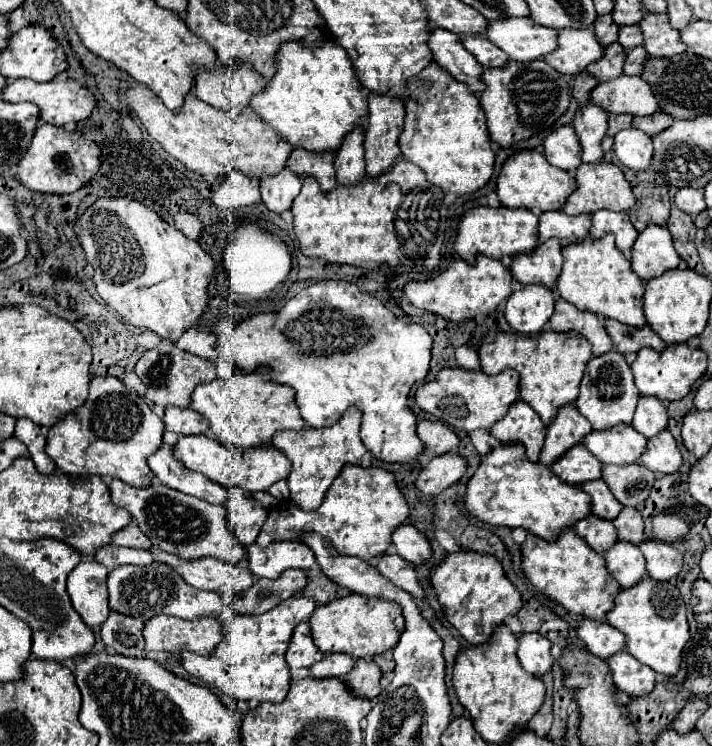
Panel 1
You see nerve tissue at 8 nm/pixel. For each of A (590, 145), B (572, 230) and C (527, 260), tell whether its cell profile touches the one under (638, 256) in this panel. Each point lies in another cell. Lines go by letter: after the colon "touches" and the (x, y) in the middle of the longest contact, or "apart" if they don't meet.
A: apart
B: apart
C: apart

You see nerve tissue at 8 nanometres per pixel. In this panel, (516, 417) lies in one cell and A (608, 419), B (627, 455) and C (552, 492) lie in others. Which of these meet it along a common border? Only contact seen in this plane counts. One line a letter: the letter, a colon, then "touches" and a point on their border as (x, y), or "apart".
A: apart
B: apart
C: touches (524, 449)

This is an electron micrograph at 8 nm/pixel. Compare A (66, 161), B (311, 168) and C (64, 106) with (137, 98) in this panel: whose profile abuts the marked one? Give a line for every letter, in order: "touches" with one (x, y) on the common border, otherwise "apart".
A: apart
B: touches (288, 157)
C: apart

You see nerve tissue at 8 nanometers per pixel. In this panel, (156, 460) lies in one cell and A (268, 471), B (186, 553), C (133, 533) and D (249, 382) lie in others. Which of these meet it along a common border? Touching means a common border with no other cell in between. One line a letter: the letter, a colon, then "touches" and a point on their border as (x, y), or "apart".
A: touches (197, 471)
B: touches (190, 495)
C: apart
D: apart

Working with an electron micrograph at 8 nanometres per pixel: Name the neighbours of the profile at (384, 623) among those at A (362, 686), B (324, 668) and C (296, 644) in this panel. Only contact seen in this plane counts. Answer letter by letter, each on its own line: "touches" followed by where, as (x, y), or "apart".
A: touches (363, 657)
B: touches (342, 652)
C: touches (312, 638)

